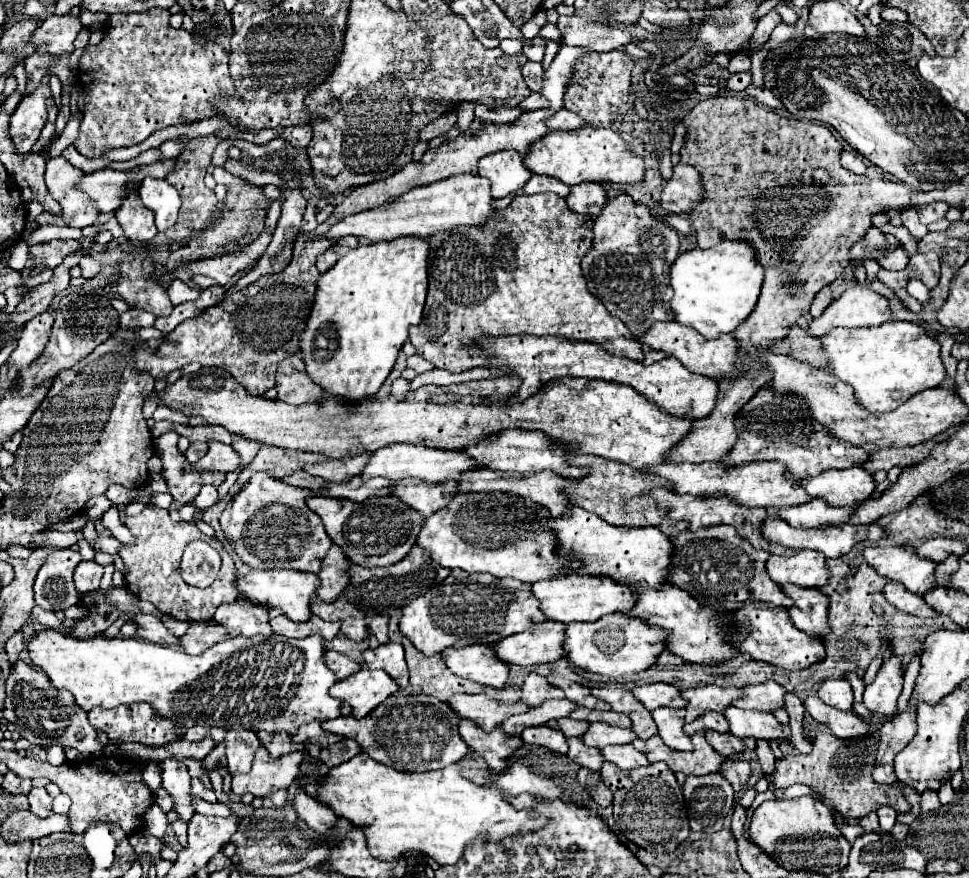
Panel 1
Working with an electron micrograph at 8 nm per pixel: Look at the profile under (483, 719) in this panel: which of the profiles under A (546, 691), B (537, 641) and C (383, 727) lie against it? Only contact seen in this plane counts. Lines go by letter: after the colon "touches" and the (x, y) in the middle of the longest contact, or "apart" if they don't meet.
A: touches (524, 703)
B: apart
C: touches (453, 710)

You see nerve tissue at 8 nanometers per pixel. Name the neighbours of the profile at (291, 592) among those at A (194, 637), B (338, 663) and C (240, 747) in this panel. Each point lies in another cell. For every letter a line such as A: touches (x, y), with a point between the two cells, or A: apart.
A: apart
B: apart
C: apart

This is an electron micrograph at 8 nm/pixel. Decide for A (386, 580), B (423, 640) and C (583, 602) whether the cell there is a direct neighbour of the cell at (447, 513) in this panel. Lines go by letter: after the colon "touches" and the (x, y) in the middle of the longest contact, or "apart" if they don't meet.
A: touches (432, 559)
B: touches (491, 574)
C: touches (545, 578)

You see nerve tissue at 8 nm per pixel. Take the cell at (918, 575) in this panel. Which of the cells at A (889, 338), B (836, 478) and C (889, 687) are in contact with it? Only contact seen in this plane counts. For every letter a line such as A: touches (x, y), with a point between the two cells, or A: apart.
A: apart
B: apart
C: apart

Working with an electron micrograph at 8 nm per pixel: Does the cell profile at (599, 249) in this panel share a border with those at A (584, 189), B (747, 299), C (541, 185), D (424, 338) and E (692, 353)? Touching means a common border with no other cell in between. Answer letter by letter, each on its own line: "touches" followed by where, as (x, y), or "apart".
A: touches (601, 207)
B: touches (671, 288)
C: apart
D: touches (592, 293)
E: touches (652, 324)

